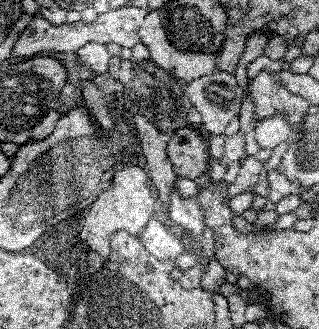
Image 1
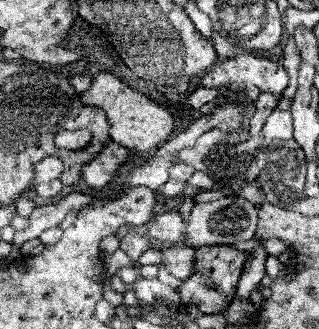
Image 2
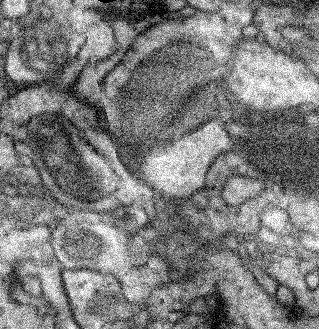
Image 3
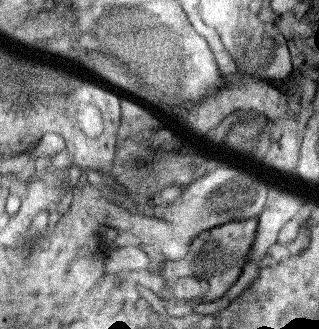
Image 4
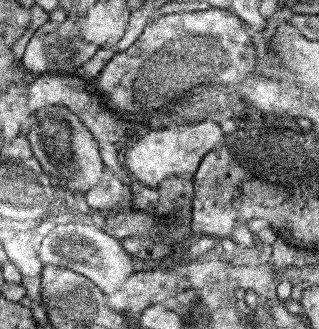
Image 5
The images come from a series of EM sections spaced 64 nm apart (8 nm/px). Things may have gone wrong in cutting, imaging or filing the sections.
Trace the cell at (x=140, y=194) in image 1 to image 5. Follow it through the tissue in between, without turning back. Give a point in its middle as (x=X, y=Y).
(x=177, y=149)

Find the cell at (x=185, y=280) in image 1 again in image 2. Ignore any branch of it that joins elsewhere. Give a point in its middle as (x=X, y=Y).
(x=48, y=191)

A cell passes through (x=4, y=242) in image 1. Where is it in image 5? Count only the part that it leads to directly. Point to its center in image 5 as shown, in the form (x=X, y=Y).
(x=211, y=48)

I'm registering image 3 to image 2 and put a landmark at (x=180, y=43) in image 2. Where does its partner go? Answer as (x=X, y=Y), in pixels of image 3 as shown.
(x=117, y=102)

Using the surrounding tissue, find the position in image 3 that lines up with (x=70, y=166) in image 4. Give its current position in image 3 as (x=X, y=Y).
(x=256, y=237)

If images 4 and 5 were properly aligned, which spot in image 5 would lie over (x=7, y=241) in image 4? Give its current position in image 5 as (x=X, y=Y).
(x=281, y=324)

